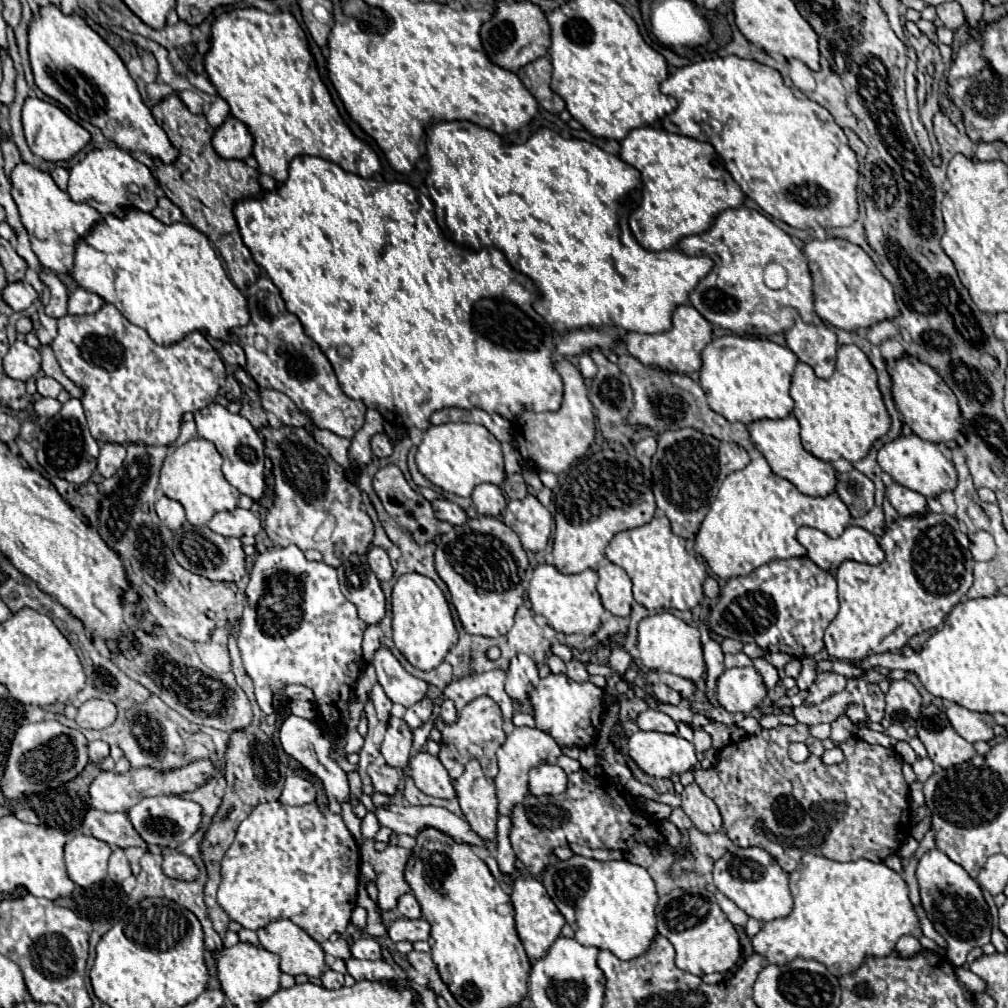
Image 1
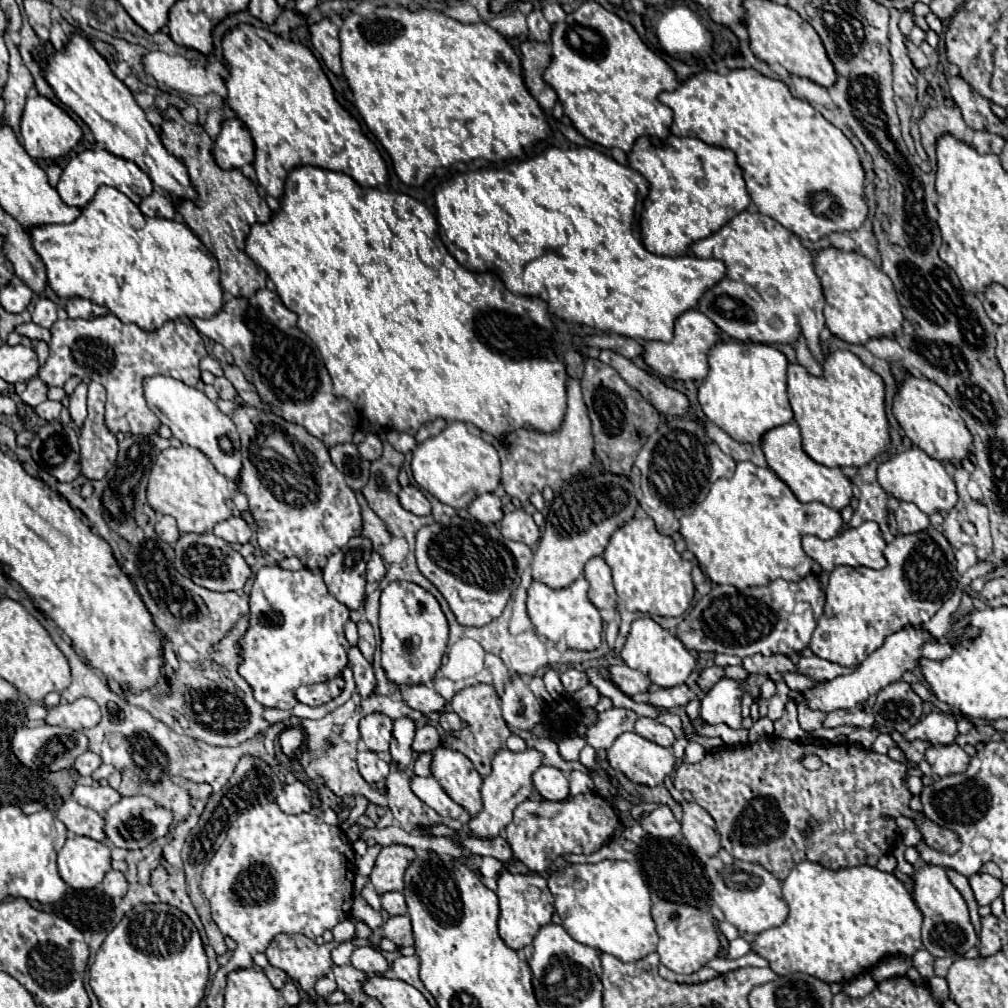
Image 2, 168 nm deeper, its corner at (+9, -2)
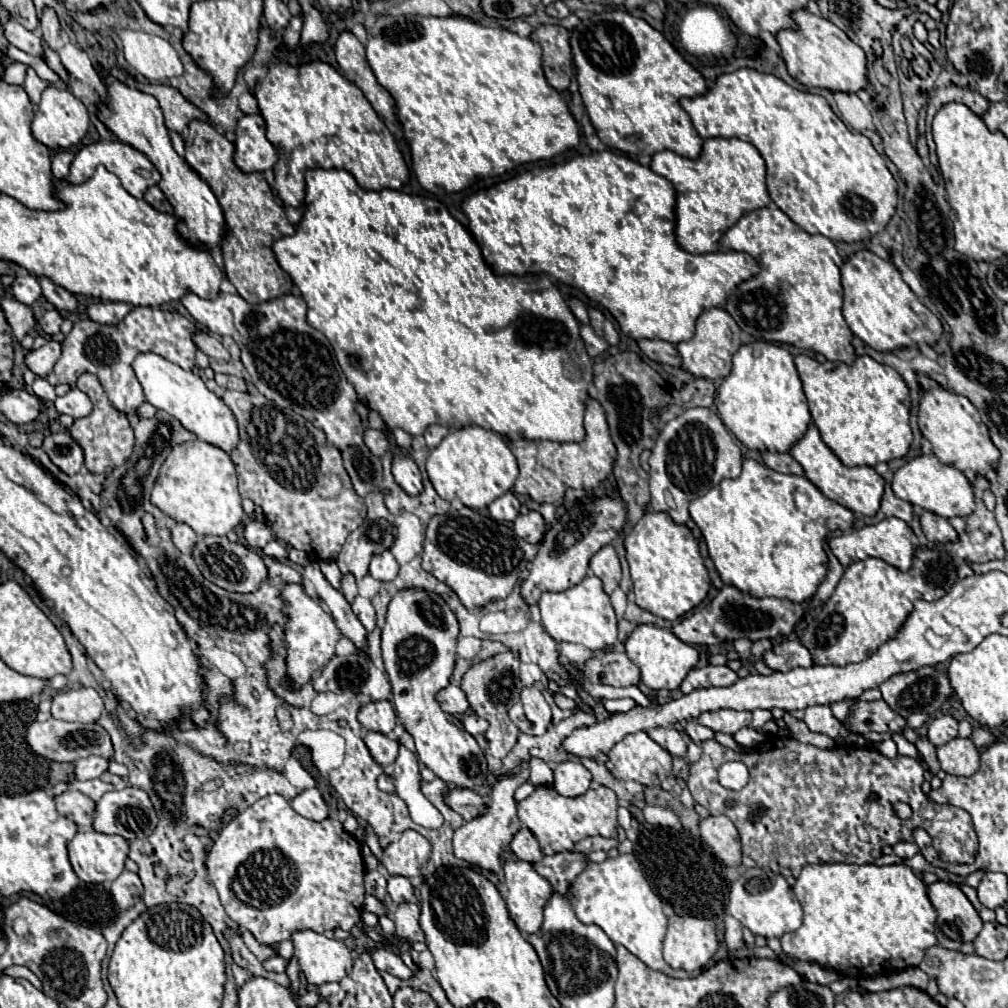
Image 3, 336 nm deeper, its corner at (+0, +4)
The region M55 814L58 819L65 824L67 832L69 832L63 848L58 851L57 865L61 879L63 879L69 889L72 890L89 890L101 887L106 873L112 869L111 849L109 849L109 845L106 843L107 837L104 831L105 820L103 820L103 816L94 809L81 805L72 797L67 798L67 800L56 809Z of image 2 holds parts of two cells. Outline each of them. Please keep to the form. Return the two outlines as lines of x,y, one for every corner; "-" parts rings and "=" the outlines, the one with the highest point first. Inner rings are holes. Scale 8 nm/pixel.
67,798
55,812
61,822
65,824
69,834
107,842
104,831
105,820
94,809
85,807
74,798
=
69,834
58,851
57,865
61,879
72,890
89,890
101,887
103,878
111,870
111,849
106,842
95,841
89,837

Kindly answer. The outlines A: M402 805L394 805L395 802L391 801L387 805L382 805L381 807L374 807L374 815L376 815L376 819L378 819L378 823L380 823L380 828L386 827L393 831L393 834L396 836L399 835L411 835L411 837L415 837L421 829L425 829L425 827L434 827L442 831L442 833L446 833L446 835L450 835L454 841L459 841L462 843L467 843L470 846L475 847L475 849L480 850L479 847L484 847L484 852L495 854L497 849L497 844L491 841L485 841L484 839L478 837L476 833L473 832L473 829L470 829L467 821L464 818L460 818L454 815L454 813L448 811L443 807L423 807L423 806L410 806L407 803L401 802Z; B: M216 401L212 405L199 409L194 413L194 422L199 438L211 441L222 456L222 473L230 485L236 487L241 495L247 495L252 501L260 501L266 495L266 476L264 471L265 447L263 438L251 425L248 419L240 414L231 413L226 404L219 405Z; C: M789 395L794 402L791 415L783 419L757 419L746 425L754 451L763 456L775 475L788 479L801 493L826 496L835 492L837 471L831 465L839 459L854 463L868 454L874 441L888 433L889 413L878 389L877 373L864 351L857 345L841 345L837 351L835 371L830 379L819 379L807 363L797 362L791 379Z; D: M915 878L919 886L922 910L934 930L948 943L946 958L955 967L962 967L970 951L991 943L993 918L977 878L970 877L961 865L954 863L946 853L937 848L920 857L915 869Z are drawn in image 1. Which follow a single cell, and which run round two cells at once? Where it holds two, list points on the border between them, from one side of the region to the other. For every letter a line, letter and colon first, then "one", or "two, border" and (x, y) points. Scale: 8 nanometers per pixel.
A: one
B: one
C: two, border (791, 413), (800, 427), (799, 437), (801, 444), (815, 456), (830, 463)
D: one

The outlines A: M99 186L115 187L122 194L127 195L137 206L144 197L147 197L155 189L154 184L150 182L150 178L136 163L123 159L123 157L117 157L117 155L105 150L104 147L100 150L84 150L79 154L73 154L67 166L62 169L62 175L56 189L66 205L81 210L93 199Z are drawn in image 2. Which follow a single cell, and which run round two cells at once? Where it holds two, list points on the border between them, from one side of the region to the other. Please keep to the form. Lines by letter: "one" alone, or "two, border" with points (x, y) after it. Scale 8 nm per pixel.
A: one

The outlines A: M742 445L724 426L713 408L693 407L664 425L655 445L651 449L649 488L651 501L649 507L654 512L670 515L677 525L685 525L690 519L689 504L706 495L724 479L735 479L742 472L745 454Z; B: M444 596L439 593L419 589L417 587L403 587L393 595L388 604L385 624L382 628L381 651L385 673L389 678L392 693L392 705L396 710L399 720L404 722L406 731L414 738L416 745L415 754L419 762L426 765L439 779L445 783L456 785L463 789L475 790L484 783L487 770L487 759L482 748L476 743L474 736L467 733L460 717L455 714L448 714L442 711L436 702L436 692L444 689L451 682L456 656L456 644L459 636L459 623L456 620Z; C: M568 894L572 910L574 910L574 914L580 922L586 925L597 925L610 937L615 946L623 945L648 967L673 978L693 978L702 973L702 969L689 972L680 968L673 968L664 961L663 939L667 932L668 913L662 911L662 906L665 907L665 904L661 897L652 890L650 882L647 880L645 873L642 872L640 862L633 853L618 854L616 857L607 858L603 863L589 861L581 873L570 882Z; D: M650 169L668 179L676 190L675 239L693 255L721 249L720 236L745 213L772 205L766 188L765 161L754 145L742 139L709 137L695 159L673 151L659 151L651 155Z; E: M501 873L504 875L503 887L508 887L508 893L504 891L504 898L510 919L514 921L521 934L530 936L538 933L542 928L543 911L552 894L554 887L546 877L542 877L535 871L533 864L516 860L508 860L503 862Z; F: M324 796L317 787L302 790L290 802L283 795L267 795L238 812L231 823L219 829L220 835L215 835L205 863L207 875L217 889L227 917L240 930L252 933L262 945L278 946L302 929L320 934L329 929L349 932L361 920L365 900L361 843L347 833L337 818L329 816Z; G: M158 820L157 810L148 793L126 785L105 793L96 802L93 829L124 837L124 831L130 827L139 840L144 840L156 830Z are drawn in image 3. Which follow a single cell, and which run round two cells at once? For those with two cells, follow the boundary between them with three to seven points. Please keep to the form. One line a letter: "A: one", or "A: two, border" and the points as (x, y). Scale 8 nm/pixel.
A: one
B: one
C: one
D: one
E: one
F: two, border (289, 802), (299, 814), (307, 818), (321, 820), (328, 816)
G: one

